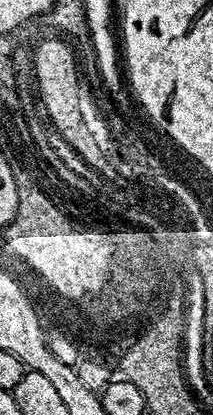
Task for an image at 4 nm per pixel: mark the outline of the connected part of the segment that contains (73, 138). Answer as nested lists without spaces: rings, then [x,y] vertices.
[[[51,39],[44,41],[34,49],[34,78],[40,89],[43,110],[49,113],[52,127],[57,128],[62,138],[78,153],[82,160],[100,174],[101,178],[108,179],[112,169],[108,166],[110,153],[102,151],[98,147],[94,133],[88,128],[81,114],[79,97],[82,94],[80,88],[80,73],[76,70],[77,54],[71,44],[63,39]]]

